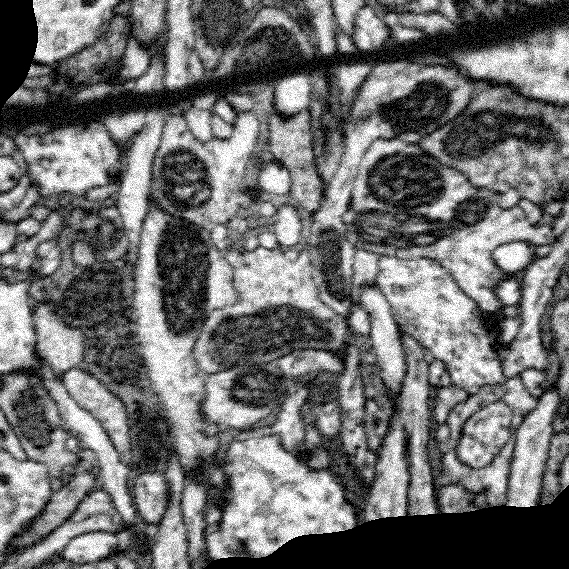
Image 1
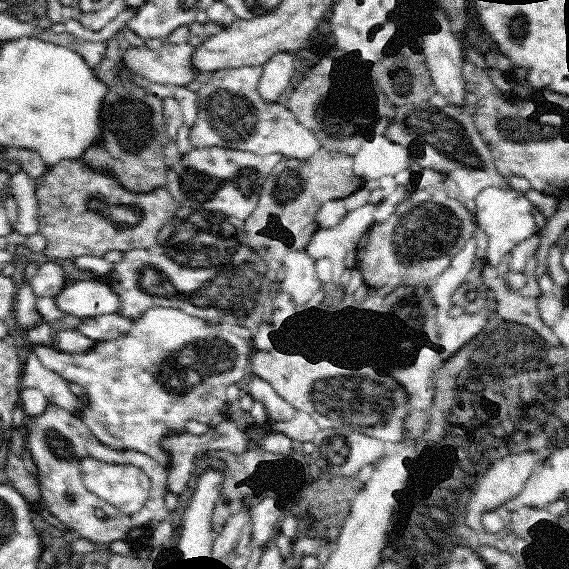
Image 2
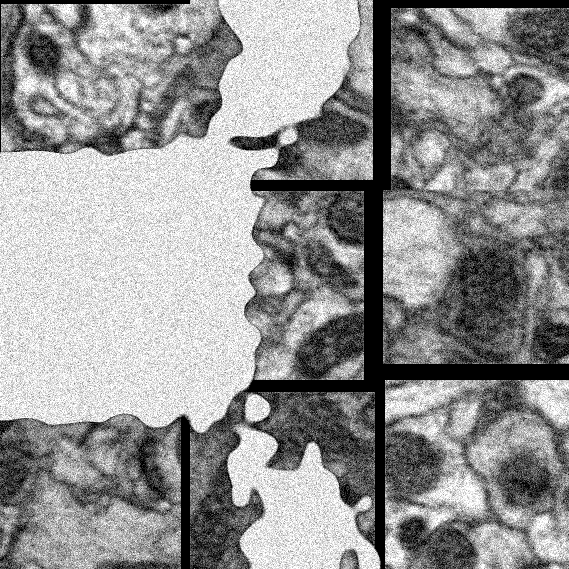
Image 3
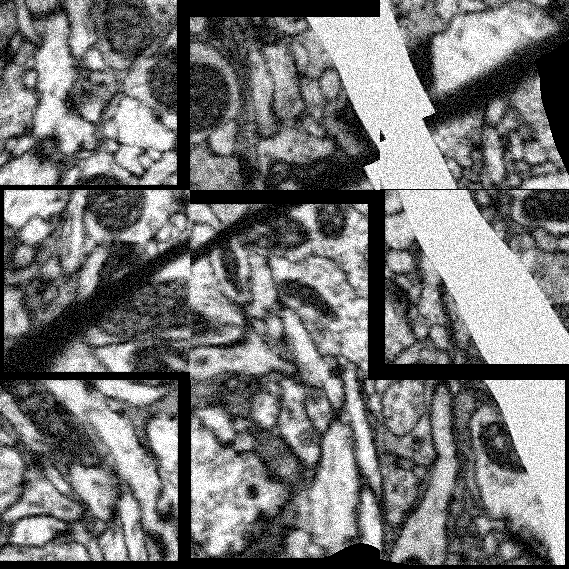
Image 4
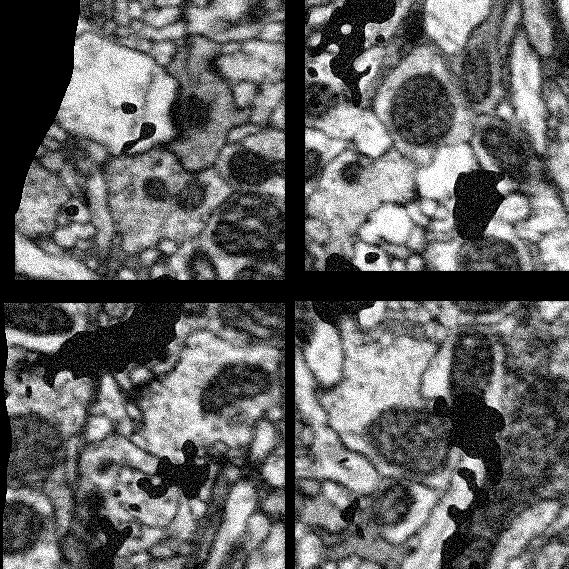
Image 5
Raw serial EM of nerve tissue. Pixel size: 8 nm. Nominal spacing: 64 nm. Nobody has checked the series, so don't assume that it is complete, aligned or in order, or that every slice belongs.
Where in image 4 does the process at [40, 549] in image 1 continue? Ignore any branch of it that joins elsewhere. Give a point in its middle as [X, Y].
[43, 496]

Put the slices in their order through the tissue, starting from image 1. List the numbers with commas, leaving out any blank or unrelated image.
1, 4, 5, 2, 3

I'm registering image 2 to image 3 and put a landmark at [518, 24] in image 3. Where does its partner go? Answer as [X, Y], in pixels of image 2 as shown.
[319, 390]

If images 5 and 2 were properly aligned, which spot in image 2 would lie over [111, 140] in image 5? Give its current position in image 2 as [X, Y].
[48, 148]

